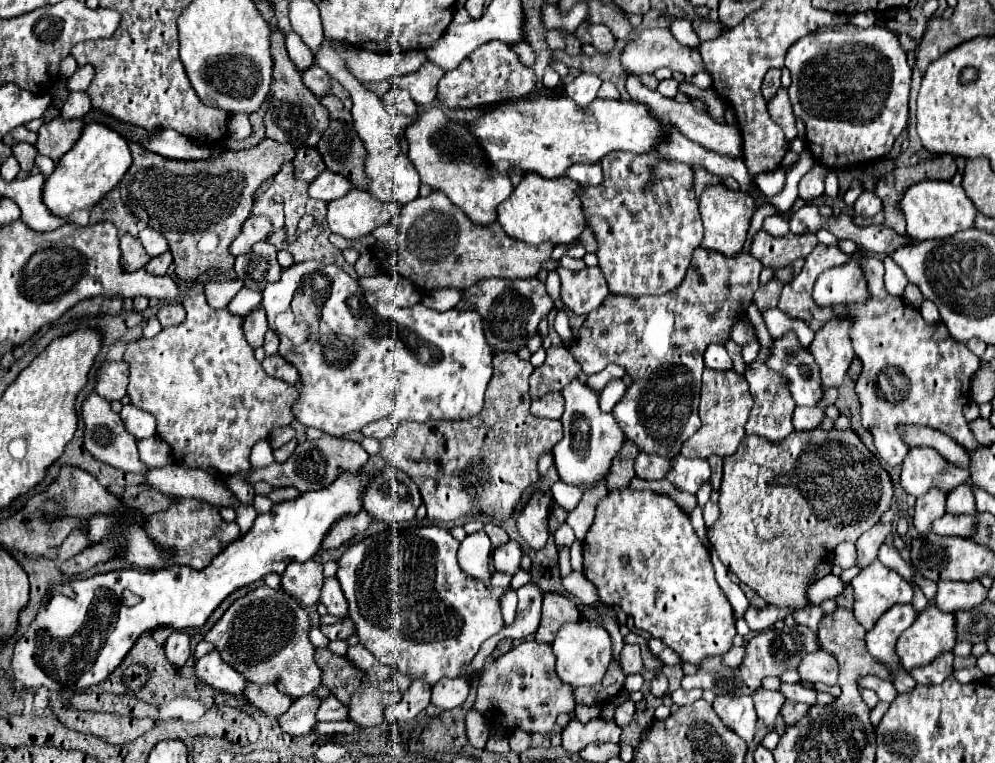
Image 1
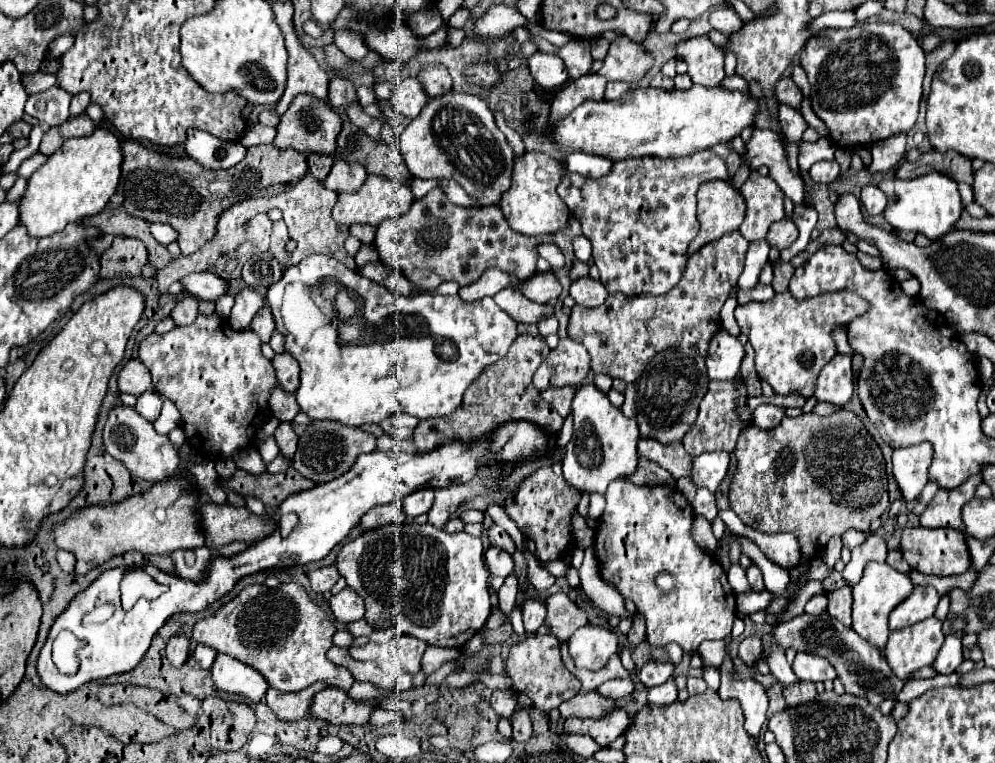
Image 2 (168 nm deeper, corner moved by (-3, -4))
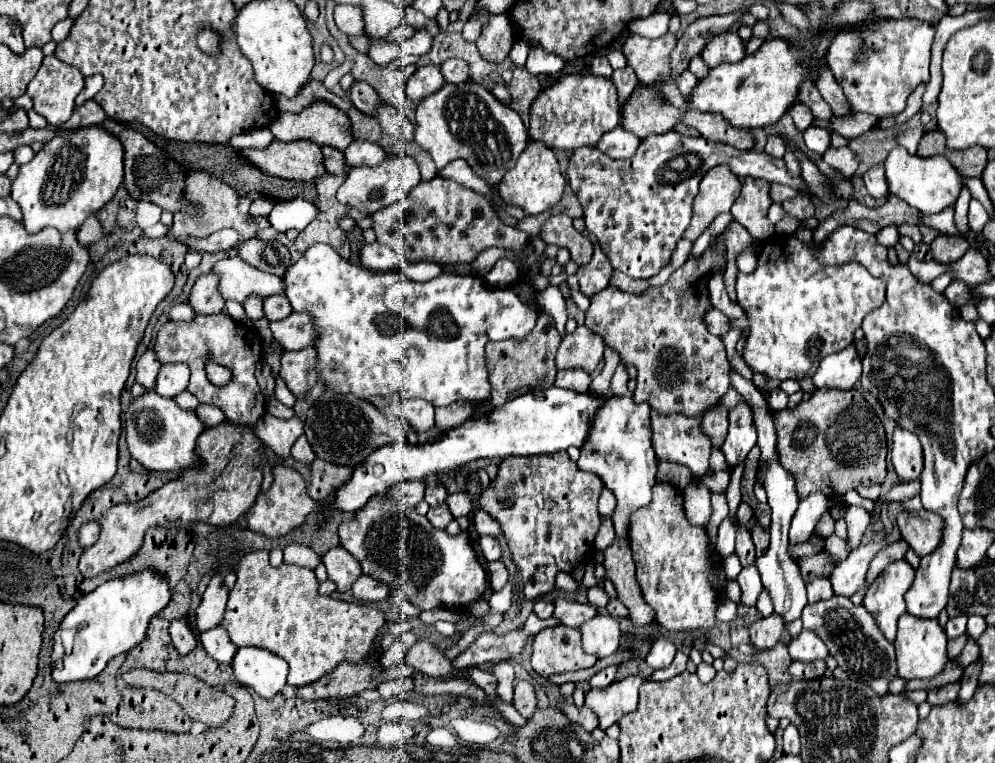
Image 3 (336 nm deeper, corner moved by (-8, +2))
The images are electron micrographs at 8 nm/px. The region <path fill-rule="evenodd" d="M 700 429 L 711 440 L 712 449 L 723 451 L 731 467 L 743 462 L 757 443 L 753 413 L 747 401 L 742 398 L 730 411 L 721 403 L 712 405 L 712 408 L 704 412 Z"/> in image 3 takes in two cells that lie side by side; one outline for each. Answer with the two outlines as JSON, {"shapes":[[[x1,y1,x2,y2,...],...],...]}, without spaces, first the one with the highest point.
{"shapes":[[[740,399,728,416,728,433,720,450,727,457,727,463,736,467,743,462,748,452,756,446,757,430,753,424,753,413,745,399]],[[721,403,712,405,712,408,704,412,700,429,703,429,703,433,711,440,712,449,722,448,726,440,729,427,728,416,729,411]]]}

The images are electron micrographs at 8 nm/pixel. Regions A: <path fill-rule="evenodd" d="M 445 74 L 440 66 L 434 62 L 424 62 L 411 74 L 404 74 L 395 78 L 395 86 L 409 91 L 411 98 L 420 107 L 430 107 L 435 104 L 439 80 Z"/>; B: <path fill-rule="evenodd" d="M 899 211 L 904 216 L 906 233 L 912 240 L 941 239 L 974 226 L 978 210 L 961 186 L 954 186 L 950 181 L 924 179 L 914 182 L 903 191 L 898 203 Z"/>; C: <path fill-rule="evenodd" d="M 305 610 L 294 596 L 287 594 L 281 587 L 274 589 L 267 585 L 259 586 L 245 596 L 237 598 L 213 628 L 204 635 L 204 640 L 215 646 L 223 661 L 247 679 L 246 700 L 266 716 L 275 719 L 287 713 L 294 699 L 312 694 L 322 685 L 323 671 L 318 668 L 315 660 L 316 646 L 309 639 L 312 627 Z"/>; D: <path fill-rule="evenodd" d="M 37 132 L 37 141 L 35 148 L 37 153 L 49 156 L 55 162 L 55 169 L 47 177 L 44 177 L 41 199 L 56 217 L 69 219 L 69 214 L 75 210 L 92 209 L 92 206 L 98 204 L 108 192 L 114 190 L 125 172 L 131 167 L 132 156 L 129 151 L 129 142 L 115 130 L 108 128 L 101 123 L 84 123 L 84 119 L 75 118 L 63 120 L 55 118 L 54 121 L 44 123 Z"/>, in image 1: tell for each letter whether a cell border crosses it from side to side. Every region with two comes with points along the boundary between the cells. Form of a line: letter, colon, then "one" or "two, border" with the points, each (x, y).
A: one
B: one
C: two, border (248, 683), (270, 683), (293, 699)
D: two, border (85, 124), (79, 137), (56, 163)

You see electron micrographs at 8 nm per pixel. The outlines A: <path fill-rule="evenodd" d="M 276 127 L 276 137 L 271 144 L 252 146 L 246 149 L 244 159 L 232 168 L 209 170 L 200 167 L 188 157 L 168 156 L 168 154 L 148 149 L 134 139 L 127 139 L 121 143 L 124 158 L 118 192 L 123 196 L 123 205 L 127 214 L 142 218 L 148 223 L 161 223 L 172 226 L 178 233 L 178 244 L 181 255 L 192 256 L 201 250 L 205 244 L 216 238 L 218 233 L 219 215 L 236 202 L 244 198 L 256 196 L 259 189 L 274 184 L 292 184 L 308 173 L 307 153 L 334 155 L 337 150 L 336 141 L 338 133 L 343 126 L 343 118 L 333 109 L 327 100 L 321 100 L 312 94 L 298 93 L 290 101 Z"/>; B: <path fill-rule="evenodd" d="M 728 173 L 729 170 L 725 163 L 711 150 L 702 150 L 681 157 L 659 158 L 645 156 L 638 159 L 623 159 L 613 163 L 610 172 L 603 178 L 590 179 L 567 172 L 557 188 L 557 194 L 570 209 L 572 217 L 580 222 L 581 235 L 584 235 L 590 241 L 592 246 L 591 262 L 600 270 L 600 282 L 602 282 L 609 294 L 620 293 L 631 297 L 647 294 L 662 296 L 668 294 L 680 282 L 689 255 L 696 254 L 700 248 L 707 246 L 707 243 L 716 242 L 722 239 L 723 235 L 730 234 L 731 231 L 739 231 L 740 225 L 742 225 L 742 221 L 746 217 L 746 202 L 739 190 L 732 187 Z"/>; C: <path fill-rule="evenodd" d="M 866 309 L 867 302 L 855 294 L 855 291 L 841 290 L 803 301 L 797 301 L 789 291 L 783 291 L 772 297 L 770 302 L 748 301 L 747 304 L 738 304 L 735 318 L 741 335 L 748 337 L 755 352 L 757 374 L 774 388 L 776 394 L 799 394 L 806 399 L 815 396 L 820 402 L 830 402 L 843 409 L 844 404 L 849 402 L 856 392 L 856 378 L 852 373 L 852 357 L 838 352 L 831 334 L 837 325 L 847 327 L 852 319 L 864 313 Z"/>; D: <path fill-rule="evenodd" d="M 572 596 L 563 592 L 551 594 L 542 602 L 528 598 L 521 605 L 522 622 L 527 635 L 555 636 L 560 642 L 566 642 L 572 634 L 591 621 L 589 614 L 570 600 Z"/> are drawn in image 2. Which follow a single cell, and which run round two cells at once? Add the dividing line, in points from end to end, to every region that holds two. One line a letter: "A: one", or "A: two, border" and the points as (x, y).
A: two, border (272, 143), (279, 148), (291, 147), (306, 153)
B: two, border (728, 180), (709, 179), (697, 190), (696, 216), (698, 233), (687, 246), (689, 254)
C: two, border (837, 351), (817, 375), (814, 395)
D: two, border (544, 602), (546, 615), (537, 629), (537, 633)

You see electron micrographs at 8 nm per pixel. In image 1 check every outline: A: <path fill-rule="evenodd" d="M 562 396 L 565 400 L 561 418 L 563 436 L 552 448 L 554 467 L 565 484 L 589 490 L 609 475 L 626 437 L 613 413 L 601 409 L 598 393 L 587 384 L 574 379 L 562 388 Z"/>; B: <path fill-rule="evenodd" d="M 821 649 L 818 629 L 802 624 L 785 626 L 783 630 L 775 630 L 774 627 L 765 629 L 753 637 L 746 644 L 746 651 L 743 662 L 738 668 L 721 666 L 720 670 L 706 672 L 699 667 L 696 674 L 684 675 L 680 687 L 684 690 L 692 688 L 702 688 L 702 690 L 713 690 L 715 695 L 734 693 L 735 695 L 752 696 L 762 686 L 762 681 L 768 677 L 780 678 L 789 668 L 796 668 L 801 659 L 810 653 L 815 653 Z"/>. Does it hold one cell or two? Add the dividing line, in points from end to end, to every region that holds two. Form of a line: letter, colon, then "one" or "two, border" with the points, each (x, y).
A: one
B: one

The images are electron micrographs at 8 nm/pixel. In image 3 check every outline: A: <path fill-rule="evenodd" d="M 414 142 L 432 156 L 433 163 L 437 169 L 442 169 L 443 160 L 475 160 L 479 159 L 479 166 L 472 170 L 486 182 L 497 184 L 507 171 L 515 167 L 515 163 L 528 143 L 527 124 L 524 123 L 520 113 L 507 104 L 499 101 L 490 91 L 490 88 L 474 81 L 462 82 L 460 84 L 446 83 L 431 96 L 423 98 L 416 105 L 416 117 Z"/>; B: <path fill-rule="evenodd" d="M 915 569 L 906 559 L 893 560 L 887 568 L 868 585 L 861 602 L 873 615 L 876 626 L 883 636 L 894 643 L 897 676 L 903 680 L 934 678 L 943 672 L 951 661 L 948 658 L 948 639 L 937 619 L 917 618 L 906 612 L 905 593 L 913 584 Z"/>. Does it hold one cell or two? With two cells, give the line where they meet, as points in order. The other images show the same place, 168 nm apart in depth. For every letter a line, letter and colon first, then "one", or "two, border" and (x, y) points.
A: one
B: two, border (905, 611), (897, 620), (894, 642)

